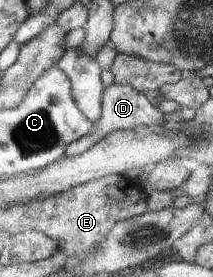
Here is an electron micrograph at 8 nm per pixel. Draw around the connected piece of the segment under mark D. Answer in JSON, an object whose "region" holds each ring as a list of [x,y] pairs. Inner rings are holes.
{"region":[[[116,82],[112,87],[109,87],[103,93],[103,114],[102,119],[94,124],[94,131],[87,135],[85,138],[75,141],[67,147],[67,156],[77,156],[83,154],[85,151],[92,149],[101,139],[106,135],[116,130],[135,130],[136,127],[144,125],[144,127],[158,126],[172,129],[178,129],[183,124],[189,124],[195,120],[197,110],[192,108],[182,108],[178,112],[171,114],[164,113],[158,109],[148,99],[144,93],[134,89],[132,86],[124,86],[121,82]]]}

